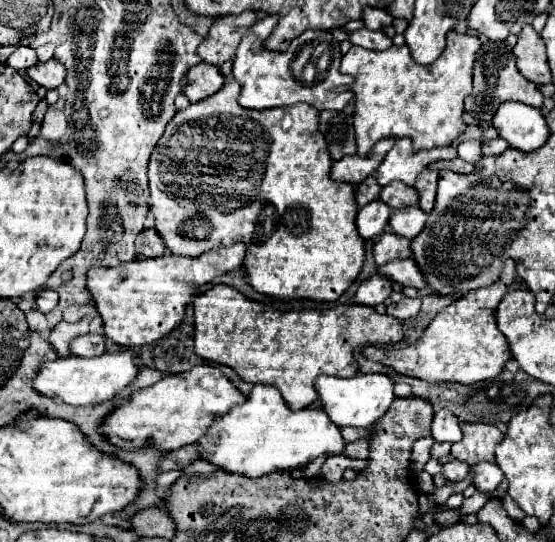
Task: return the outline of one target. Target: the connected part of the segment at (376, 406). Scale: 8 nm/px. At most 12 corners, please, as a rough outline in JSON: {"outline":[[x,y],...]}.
{"outline":[[386,374],[320,376],[338,426],[372,426],[396,400]]}

